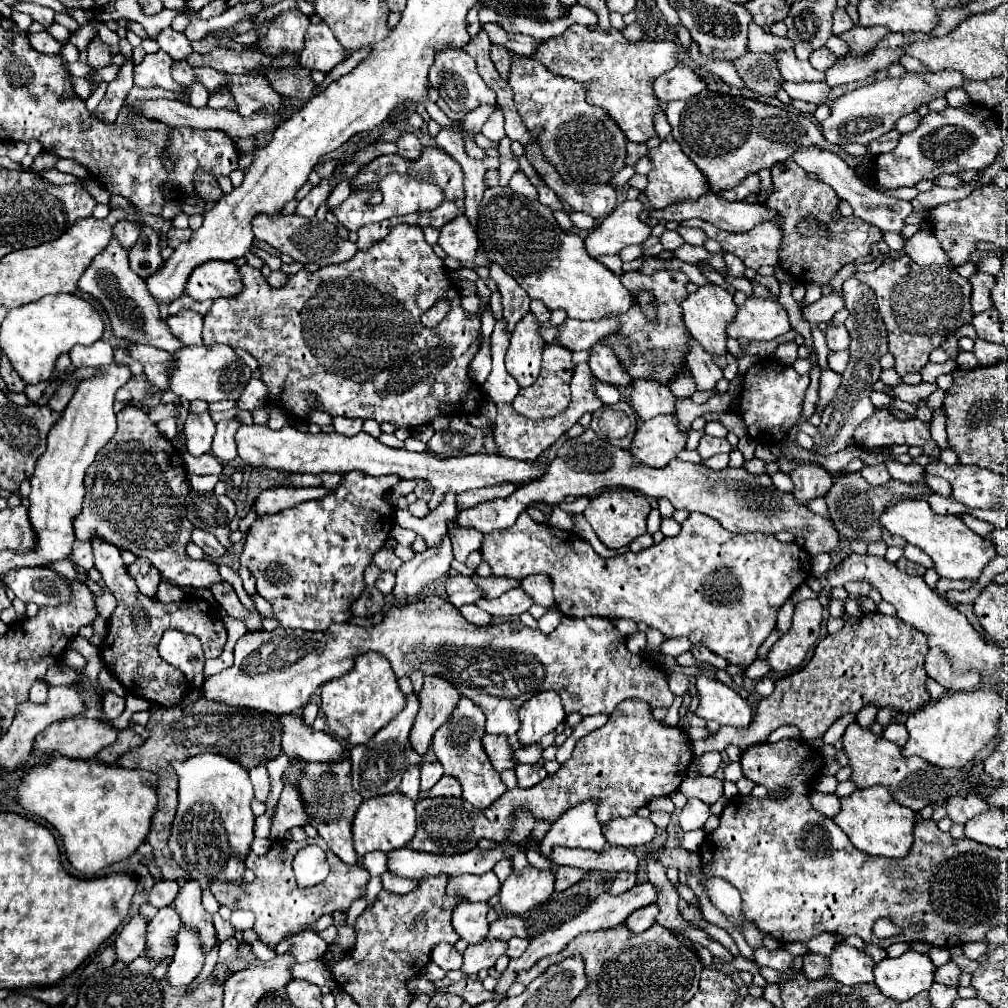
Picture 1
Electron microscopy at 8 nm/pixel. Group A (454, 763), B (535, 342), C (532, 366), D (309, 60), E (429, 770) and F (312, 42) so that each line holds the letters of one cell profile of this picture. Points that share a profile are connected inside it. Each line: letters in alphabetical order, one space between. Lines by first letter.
A
B C
D F
E

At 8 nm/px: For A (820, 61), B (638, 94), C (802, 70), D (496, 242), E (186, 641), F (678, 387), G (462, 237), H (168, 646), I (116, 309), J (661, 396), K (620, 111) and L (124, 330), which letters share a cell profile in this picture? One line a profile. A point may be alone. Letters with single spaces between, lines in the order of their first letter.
A
B K
C
D
E H
F
G
I L
J

